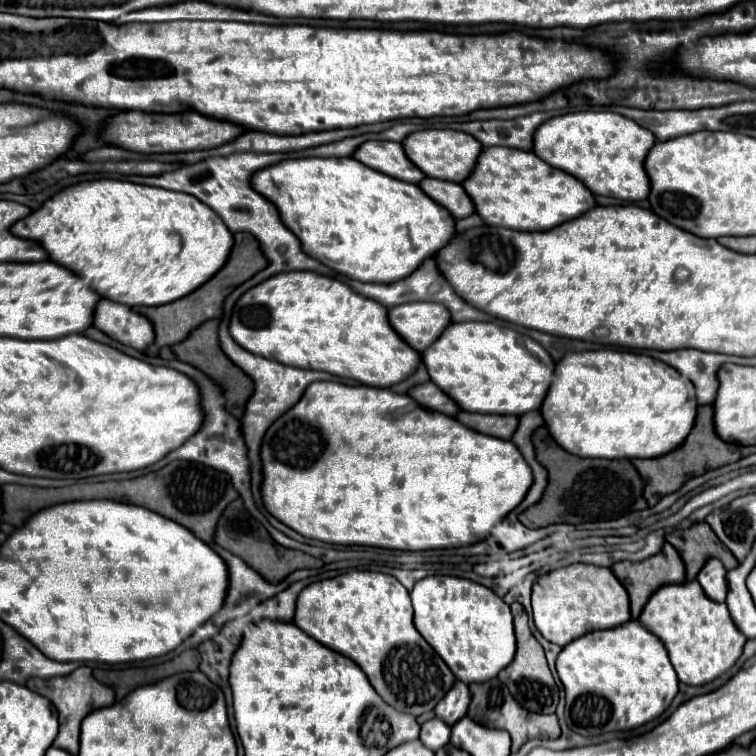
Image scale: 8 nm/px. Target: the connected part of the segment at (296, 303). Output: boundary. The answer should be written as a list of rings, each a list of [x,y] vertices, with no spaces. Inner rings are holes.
[[[286,272],[260,282],[242,294],[230,316],[230,336],[238,346],[262,358],[274,358],[288,366],[302,366],[304,370],[324,370],[342,378],[354,378],[368,386],[390,388],[406,380],[418,366],[420,354],[412,350],[388,324],[388,310],[378,302],[356,294],[346,284],[320,276],[316,272]]]

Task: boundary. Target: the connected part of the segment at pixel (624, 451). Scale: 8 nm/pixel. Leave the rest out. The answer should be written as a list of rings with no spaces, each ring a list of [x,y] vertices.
[[[618,350],[570,352],[556,362],[554,378],[540,406],[540,414],[552,440],[580,458],[658,458],[676,450],[692,430],[696,394],[690,380],[650,356]]]

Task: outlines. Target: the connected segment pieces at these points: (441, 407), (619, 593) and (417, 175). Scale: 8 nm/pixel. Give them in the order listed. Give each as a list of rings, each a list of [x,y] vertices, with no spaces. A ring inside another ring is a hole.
[[[424,382],[414,388],[410,388],[410,398],[414,398],[420,406],[426,406],[428,410],[438,410],[440,414],[458,414],[460,408],[434,384],[434,382]]]
[[[570,564],[538,576],[532,588],[532,610],[538,632],[558,646],[566,646],[586,632],[616,628],[630,620],[626,588],[610,568],[594,564]]]
[[[368,140],[354,150],[352,158],[356,158],[362,164],[366,164],[368,168],[384,172],[386,176],[392,176],[396,180],[406,180],[406,182],[418,184],[424,178],[424,174],[406,158],[402,144],[398,144],[398,142]]]

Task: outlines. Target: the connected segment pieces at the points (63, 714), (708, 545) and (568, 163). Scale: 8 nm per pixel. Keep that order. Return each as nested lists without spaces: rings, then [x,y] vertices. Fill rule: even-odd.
[[[80,666],[68,676],[58,676],[58,678],[44,680],[36,690],[42,696],[46,696],[58,708],[58,714],[60,714],[60,732],[58,732],[58,738],[54,740],[52,746],[64,748],[70,754],[78,752],[78,736],[80,736],[82,718],[88,712],[96,710],[96,708],[104,708],[104,706],[112,706],[114,704],[114,690],[110,686],[106,686],[106,684],[100,684],[92,676],[92,668],[90,666]]]
[[[696,522],[686,530],[674,530],[666,534],[666,540],[682,556],[686,566],[686,580],[694,580],[708,558],[722,560],[726,570],[732,570],[738,564],[730,550],[726,550],[722,542],[718,542],[718,536],[710,530],[706,522]]]
[[[572,112],[544,122],[538,128],[538,134],[534,134],[532,152],[546,164],[570,172],[570,176],[586,184],[592,194],[638,202],[650,192],[644,158],[654,142],[654,134],[614,112]]]

